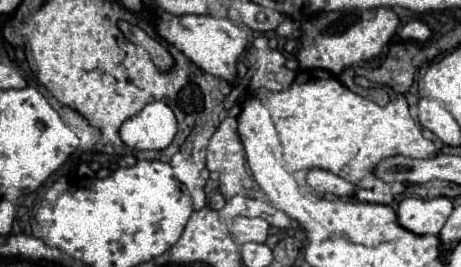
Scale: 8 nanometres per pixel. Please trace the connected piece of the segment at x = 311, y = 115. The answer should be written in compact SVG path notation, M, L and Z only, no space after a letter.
M333 75L303 85L293 83L289 89L267 97L265 107L271 111L283 143L285 165L291 171L317 167L331 171L361 189L373 189L371 169L381 159L395 155L427 159L439 153L435 143L425 139L419 122L411 117L403 95L393 99L387 107L379 107L375 101L349 91Z

